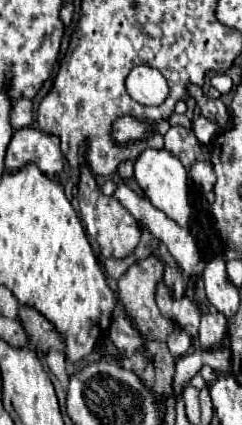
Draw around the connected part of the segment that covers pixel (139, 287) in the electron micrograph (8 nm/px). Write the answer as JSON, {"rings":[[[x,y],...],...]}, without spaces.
{"rings":[[[147,257],[143,261],[137,261],[135,265],[131,265],[127,269],[127,273],[117,281],[119,285],[119,293],[121,293],[121,301],[127,309],[127,313],[131,315],[131,319],[135,319],[135,323],[139,325],[139,331],[145,339],[159,339],[165,341],[169,337],[169,333],[173,331],[173,323],[169,319],[163,317],[163,313],[159,311],[157,303],[155,303],[155,293],[157,293],[157,285],[163,279],[163,263],[157,257]]]}

